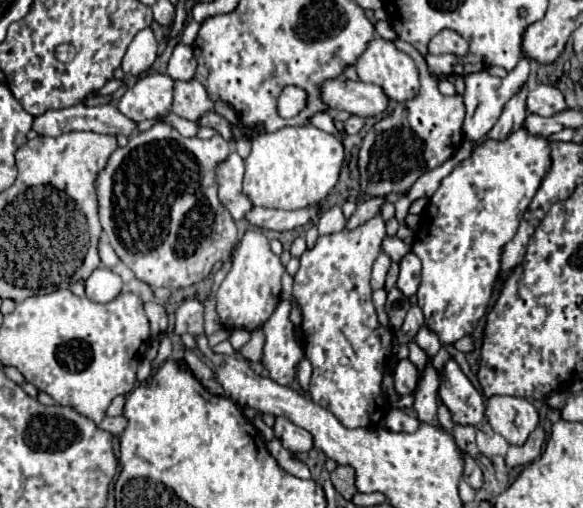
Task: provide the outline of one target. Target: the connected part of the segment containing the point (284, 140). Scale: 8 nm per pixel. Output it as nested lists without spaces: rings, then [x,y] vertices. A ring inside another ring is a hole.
[[[292,126],[260,134],[252,140],[252,150],[244,158],[246,174],[242,192],[254,206],[276,210],[300,210],[322,202],[338,182],[344,162],[342,142],[318,128]]]

